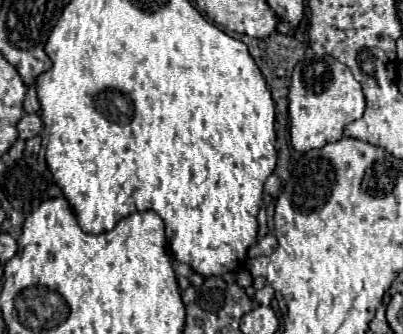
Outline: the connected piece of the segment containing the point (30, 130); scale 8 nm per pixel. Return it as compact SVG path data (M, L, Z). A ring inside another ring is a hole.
M26 114L18 124L18 136L22 140L28 140L32 136L38 136L42 132L42 118L38 114Z

